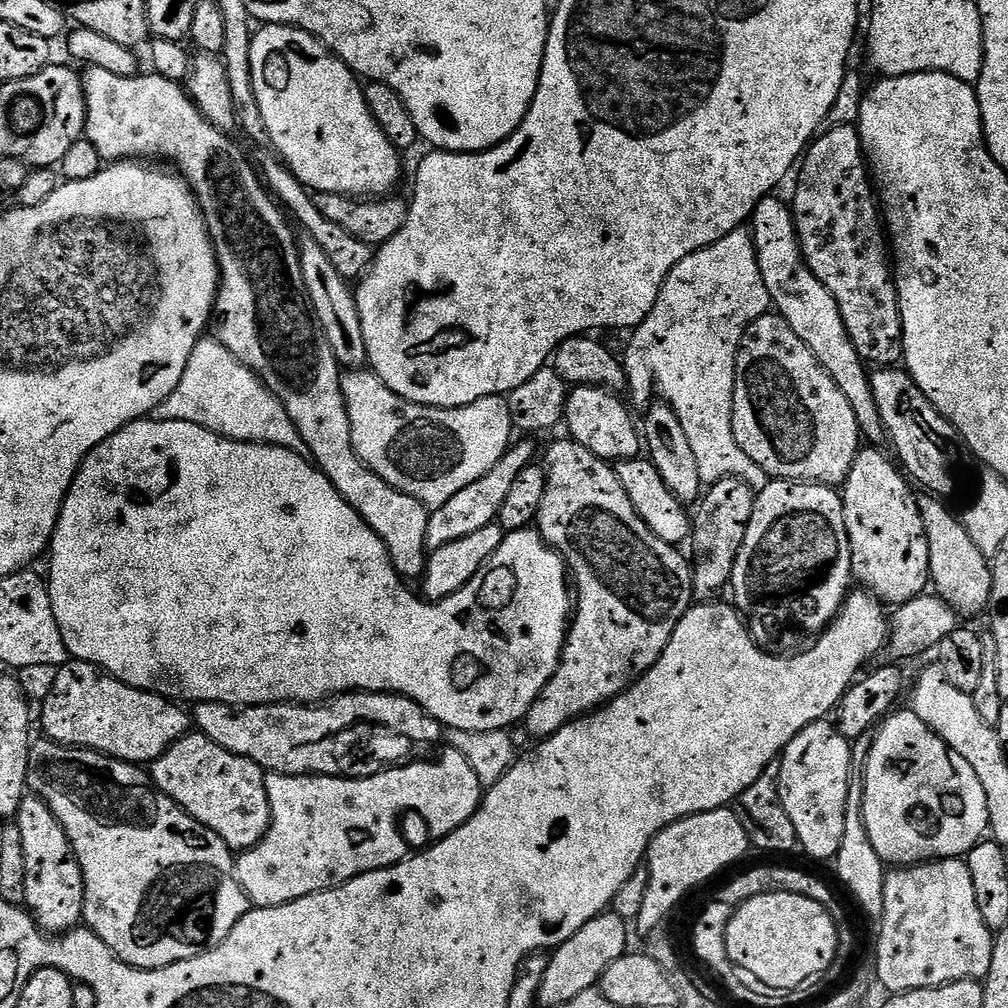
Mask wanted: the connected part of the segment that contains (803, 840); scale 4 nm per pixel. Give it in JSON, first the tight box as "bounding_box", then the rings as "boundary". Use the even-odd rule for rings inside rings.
{"bounding_box":[778,719,852,861],"boundary":[[[827,719],[815,720],[785,746],[778,760],[780,766],[780,805],[790,814],[794,822],[799,847],[804,848],[808,856],[816,860],[831,861],[842,846],[842,830],[846,830],[846,802],[848,801],[848,783],[852,781],[852,745],[836,728],[835,723]]]}

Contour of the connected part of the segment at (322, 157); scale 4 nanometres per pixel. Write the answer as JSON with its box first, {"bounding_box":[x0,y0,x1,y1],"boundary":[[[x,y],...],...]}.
{"bounding_box":[250,24,400,198],"boundary":[[[264,24],[263,27],[253,35],[250,68],[252,68],[252,88],[256,91],[255,103],[261,110],[261,116],[265,122],[265,133],[267,138],[272,139],[272,144],[281,152],[283,163],[292,169],[294,175],[301,180],[313,193],[317,192],[339,192],[341,196],[354,196],[357,198],[384,198],[388,192],[400,180],[400,156],[395,144],[388,139],[387,133],[380,127],[379,121],[372,115],[368,107],[368,98],[361,81],[355,72],[328,47],[319,36],[313,36],[305,28],[298,28],[291,24]]]}

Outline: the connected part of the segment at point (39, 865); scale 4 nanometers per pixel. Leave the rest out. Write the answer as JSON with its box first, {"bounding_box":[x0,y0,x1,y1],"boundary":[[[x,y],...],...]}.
{"bounding_box":[14,794,84,934],"boundary":[[[35,794],[24,797],[24,804],[20,812],[14,817],[14,822],[20,827],[22,834],[22,848],[26,850],[26,898],[24,904],[31,912],[32,919],[37,926],[49,934],[63,934],[71,932],[84,918],[84,875],[80,863],[72,849],[70,838],[66,830],[58,822],[58,818],[50,810],[46,801]]]}

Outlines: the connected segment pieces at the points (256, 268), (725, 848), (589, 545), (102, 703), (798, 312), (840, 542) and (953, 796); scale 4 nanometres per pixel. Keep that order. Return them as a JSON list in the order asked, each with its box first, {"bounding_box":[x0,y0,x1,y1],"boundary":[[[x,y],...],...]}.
[{"bounding_box":[84,66,429,581],"boundary":[[[103,66],[89,68],[92,69],[84,76],[84,96],[88,99],[87,139],[100,149],[107,161],[152,162],[155,156],[160,160],[176,160],[175,167],[197,189],[207,184],[212,187],[216,195],[216,212],[220,215],[220,228],[228,239],[228,249],[222,252],[222,283],[218,293],[218,312],[224,315],[218,333],[220,343],[239,356],[257,376],[268,378],[273,372],[280,379],[274,384],[274,391],[283,399],[289,416],[296,423],[299,439],[309,448],[307,451],[316,467],[326,474],[342,498],[346,498],[356,513],[380,535],[388,547],[397,574],[409,581],[419,581],[426,567],[429,509],[410,494],[391,488],[360,459],[354,447],[354,429],[348,401],[344,398],[342,369],[335,360],[335,352],[324,336],[308,296],[307,284],[303,280],[298,236],[292,233],[293,225],[289,217],[278,207],[258,172],[248,165],[243,150],[228,137],[229,133],[209,121],[177,81],[159,74],[119,76],[117,72],[111,72]]]},{"bounding_box":[635,807,750,934],"boundary":[[[731,807],[687,816],[663,828],[648,848],[646,898],[642,898],[642,914],[638,914],[635,927],[640,927],[644,934],[657,931],[691,888],[706,883],[747,852],[750,852],[748,835]]]},{"bounding_box":[523,438,694,738],"boundary":[[[571,438],[563,439],[554,441],[548,448],[548,464],[546,463],[548,481],[546,482],[546,494],[542,494],[542,506],[540,507],[538,517],[538,531],[544,537],[547,544],[551,544],[566,561],[570,580],[574,585],[574,615],[570,620],[568,637],[564,640],[564,649],[560,655],[560,665],[556,667],[556,672],[550,678],[550,682],[546,682],[542,694],[538,694],[538,698],[532,703],[527,714],[524,715],[523,727],[528,729],[528,733],[533,738],[552,736],[558,730],[562,730],[562,726],[566,726],[574,720],[579,720],[581,716],[588,715],[589,712],[627,692],[640,677],[646,675],[651,670],[654,662],[658,662],[658,658],[662,654],[662,650],[666,650],[666,646],[670,642],[678,622],[688,613],[689,608],[694,603],[692,568],[689,561],[688,564],[684,561],[684,556],[680,553],[681,549],[675,544],[662,542],[662,538],[658,538],[652,533],[650,526],[646,526],[646,522],[634,510],[626,490],[622,490],[622,482],[618,478],[615,467],[609,461],[598,458],[593,452],[586,450],[586,446],[582,446],[576,440]]]},{"bounding_box":[38,659,194,766],"boundary":[[[77,659],[59,669],[54,688],[42,701],[42,708],[44,713],[41,716],[39,713],[38,720],[39,723],[40,720],[44,723],[43,735],[47,739],[71,748],[91,748],[93,752],[101,752],[104,756],[141,766],[151,765],[153,760],[164,756],[166,750],[170,750],[182,737],[189,735],[194,724],[193,717],[189,713],[187,716],[177,701],[126,686],[121,680],[108,675],[104,669],[95,668],[93,664]]]},{"bounding_box":[750,194,886,442],"boundary":[[[776,194],[765,196],[762,202],[756,204],[750,217],[756,257],[771,303],[775,311],[784,317],[790,330],[794,330],[794,334],[798,334],[798,338],[806,342],[806,346],[816,355],[838,390],[846,394],[850,410],[854,410],[854,418],[858,418],[863,439],[868,442],[880,442],[876,441],[880,439],[883,441],[886,433],[872,393],[869,369],[865,361],[861,360],[854,342],[850,342],[850,334],[846,330],[846,322],[834,294],[830,294],[827,286],[812,273],[807,258],[804,257],[800,236],[796,233],[796,217],[792,215],[791,207],[785,201],[783,204],[778,197]]]},{"bounding_box":[730,479,854,654],"boundary":[[[769,479],[768,485],[756,492],[754,514],[736,556],[730,585],[731,599],[746,617],[748,630],[760,647],[773,654],[788,654],[795,649],[792,648],[795,644],[803,645],[809,638],[819,636],[836,619],[837,612],[850,595],[851,584],[854,584],[852,551],[841,493],[826,484]]]},{"bounding_box":[862,711,988,866],"boundary":[[[893,711],[884,717],[872,736],[872,749],[862,769],[864,778],[864,825],[874,850],[888,866],[915,866],[934,860],[967,857],[968,851],[985,839],[988,827],[986,790],[974,774],[974,766],[949,748],[947,742],[918,714]]]}]

